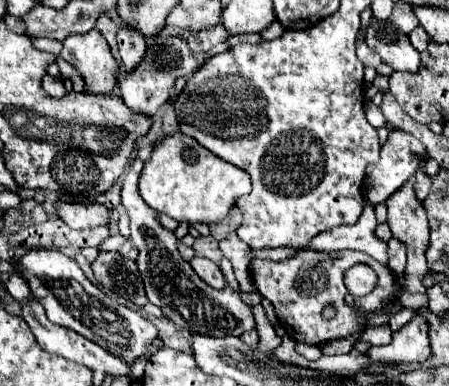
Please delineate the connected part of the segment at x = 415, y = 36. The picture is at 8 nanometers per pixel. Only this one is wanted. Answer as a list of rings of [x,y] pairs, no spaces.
[[[418,25],[418,27],[410,33],[410,41],[412,41],[412,45],[414,45],[418,51],[424,51],[426,45],[430,43],[430,37],[428,37],[426,31],[422,31],[422,27]]]

